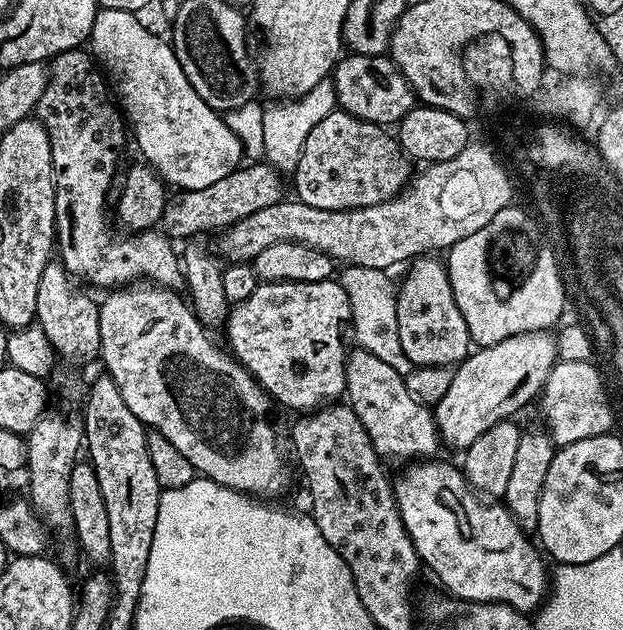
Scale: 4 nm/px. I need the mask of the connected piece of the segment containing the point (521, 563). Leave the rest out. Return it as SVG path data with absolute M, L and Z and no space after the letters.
M415 461L403 471L403 476L398 480L397 478L393 483L393 490L395 493L395 500L399 506L401 513L401 521L405 525L405 529L409 533L409 537L413 541L413 549L419 555L420 564L424 568L427 567L436 575L437 578L443 582L443 587L448 596L456 599L465 599L469 603L504 603L513 609L522 611L524 613L538 612L542 602L549 594L549 567L543 564L544 556L541 554L540 548L534 542L530 543L528 532L524 531L521 525L517 525L517 521L509 513L509 509L504 507L502 502L488 501L486 498L480 497L473 490L470 483L467 481L467 476L463 474L458 466L455 467L451 463L431 463L435 461Z

